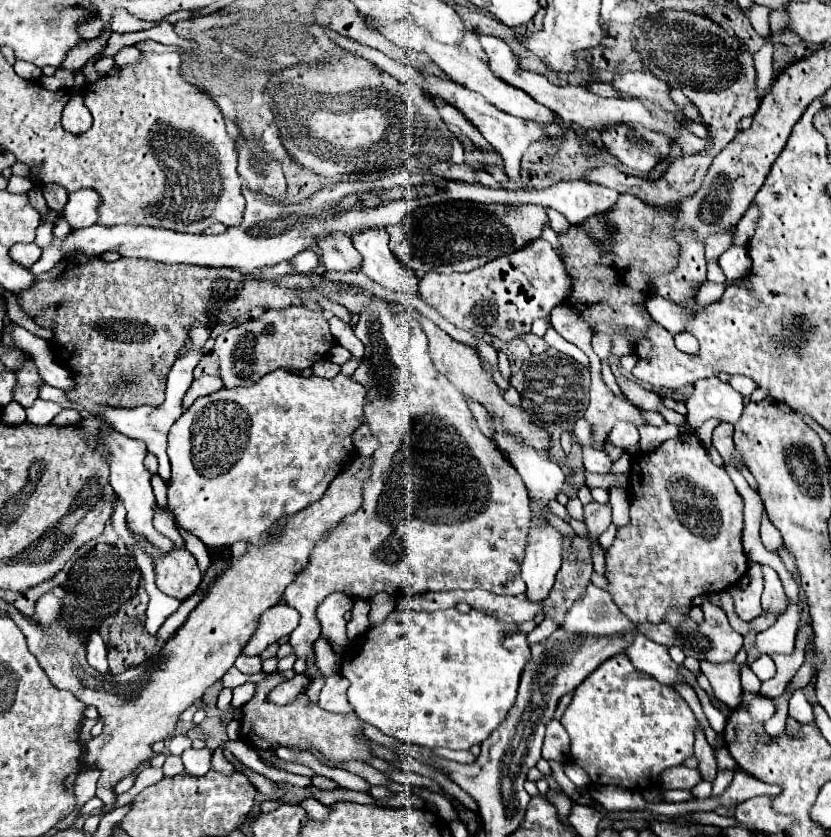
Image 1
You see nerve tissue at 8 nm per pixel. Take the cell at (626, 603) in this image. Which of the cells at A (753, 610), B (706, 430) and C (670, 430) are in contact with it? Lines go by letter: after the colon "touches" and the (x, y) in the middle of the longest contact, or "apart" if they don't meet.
A: touches (747, 568)
B: touches (699, 441)
C: touches (667, 439)

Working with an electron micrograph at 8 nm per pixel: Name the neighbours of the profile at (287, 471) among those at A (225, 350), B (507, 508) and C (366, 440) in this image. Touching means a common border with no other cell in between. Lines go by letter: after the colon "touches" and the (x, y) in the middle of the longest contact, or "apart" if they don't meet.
A: touches (261, 378)
B: touches (365, 394)
C: touches (351, 440)

